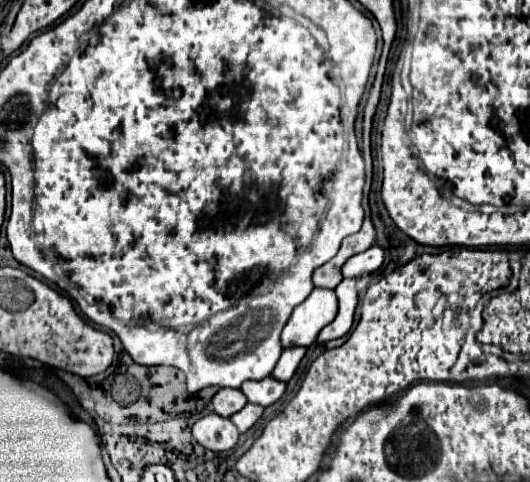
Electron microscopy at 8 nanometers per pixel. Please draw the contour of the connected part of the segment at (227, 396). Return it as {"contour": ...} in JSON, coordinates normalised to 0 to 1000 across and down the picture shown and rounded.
{"contour":[[[417,805],[417,809],[402,822],[398,838],[402,838],[402,855],[406,855],[406,859],[413,859],[413,863],[421,863],[421,867],[432,867],[436,859],[451,855],[451,851],[466,838],[466,826],[462,826],[462,817],[458,817],[455,809]]]}

